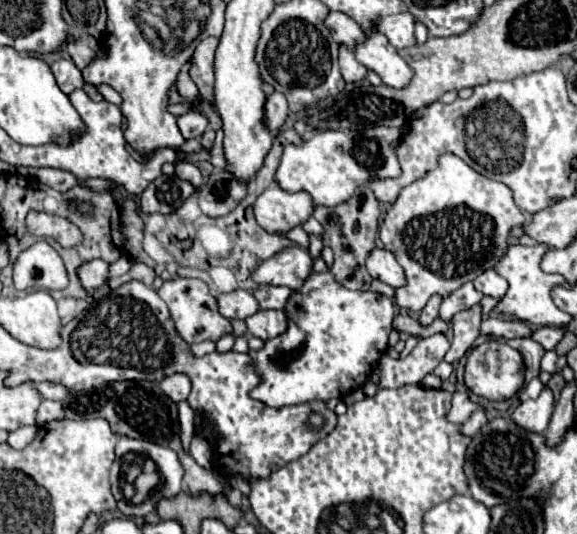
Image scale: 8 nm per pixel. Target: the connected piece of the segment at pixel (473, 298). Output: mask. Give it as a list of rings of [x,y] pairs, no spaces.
[[[465,282],[465,286],[453,290],[453,294],[449,294],[443,302],[441,302],[441,310],[439,310],[439,316],[449,322],[453,314],[457,314],[459,310],[465,310],[465,308],[471,308],[475,306],[479,300],[481,300],[483,294],[477,294],[473,282]]]

